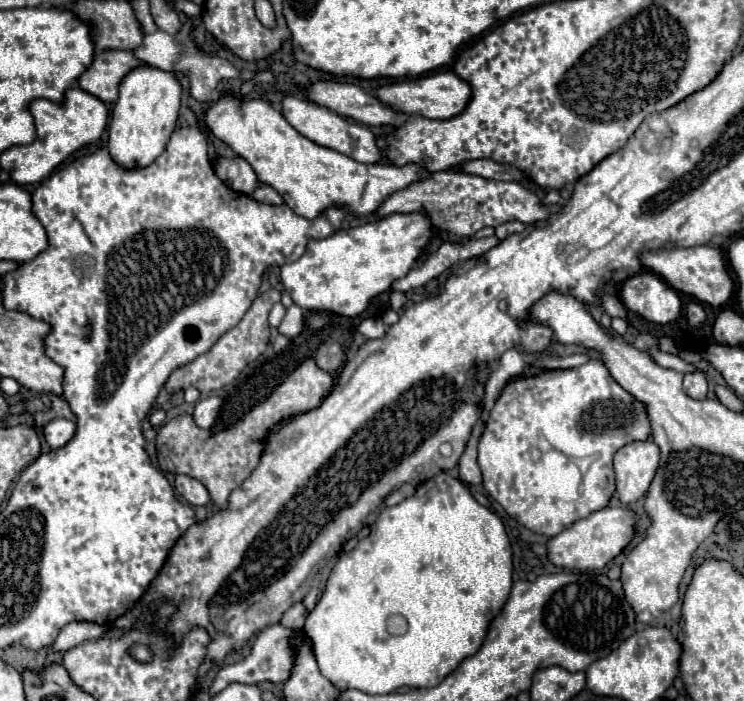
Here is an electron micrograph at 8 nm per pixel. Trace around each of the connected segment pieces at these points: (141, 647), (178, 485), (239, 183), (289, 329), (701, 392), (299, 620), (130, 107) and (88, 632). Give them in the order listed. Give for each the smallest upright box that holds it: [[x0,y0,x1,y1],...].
[[128,644,152,662],[174,476,210,506],[214,156,258,194],[278,304,304,338],[684,372,706,400],[280,603,306,628],[108,66,182,168],[48,622,106,654]]

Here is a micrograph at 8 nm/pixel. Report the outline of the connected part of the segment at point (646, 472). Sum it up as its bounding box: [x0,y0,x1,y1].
[614,438,660,504]

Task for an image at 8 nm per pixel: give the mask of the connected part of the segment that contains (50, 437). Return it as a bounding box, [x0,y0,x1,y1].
[44,418,76,448]

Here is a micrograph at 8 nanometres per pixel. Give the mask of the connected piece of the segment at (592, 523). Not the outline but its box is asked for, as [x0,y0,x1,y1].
[548,508,634,570]

